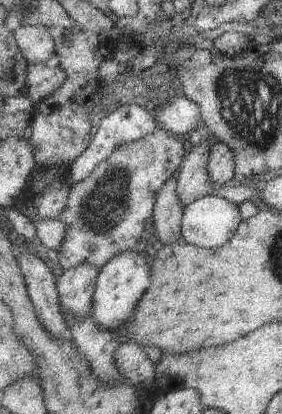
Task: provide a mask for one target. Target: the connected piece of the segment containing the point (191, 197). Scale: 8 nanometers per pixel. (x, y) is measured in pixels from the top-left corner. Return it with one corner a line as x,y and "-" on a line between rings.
205,138
196,146
193,146
191,154
176,176
178,180
178,197
182,197
182,203
188,207
194,201
200,201
202,197
214,195
217,186
213,184
209,172
213,140

